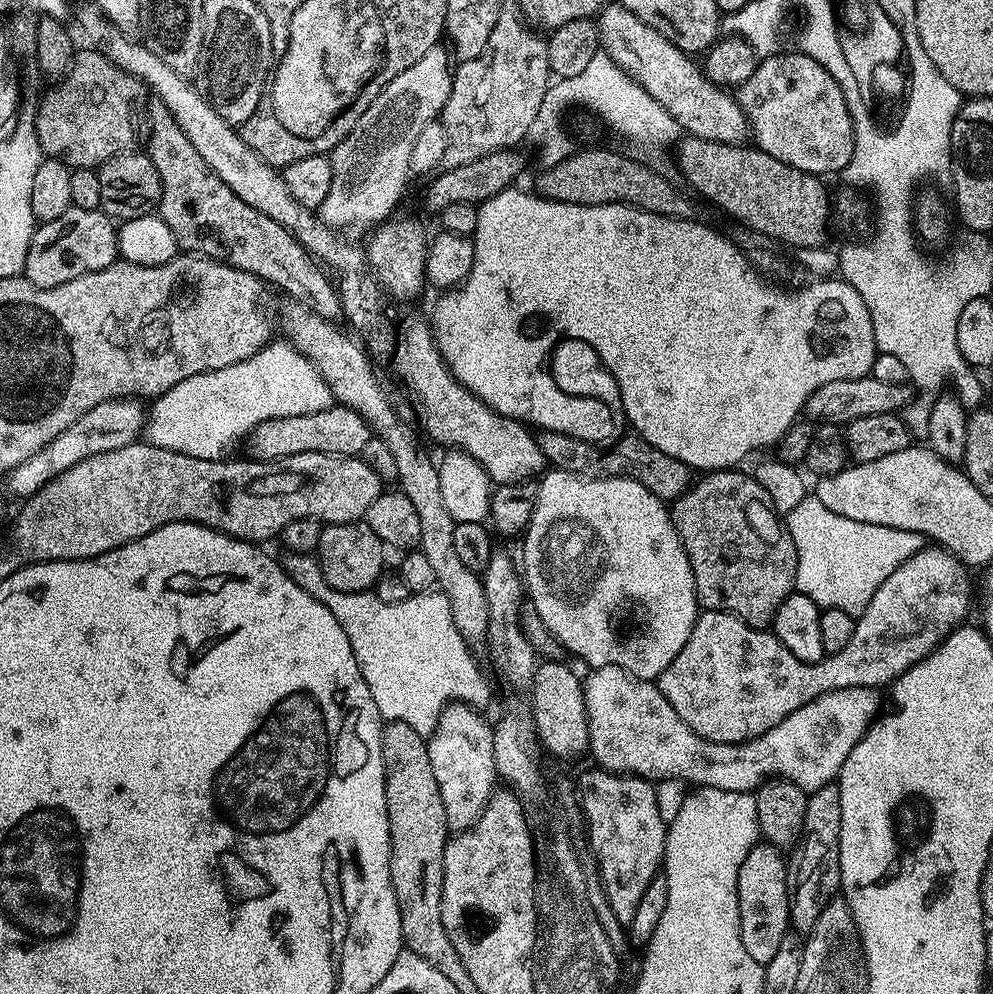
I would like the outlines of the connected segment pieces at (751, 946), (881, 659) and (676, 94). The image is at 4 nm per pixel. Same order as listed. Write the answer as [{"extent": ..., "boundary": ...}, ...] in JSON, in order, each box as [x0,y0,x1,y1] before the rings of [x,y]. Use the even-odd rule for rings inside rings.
[{"extent":[738,842,789,965],"boundary":[[[758,842],[746,854],[742,870],[738,870],[738,914],[740,915],[740,933],[742,946],[750,953],[754,962],[766,965],[778,946],[782,946],[784,937],[789,935],[788,919],[788,865],[786,856],[779,848],[770,843]]]},{"extent":[658,546,974,744],"boundary":[[[939,546],[921,547],[920,551],[914,553],[909,560],[902,562],[902,566],[898,566],[898,570],[894,570],[894,574],[890,574],[890,578],[886,578],[886,582],[882,582],[882,586],[878,586],[878,590],[874,590],[874,598],[870,598],[864,613],[856,617],[854,638],[850,638],[850,643],[843,650],[825,655],[824,659],[816,664],[807,664],[798,658],[794,658],[794,654],[790,654],[790,650],[786,650],[786,646],[782,646],[782,642],[771,631],[763,628],[751,628],[746,622],[742,622],[742,618],[723,610],[719,612],[701,611],[696,617],[686,646],[682,646],[682,650],[678,650],[678,658],[674,658],[674,662],[670,662],[670,666],[666,666],[666,670],[658,678],[660,689],[666,698],[666,702],[670,702],[670,706],[674,706],[674,710],[678,710],[678,718],[682,718],[682,722],[686,722],[686,726],[690,726],[690,730],[698,733],[703,740],[718,744],[745,744],[747,740],[753,740],[762,734],[766,734],[768,730],[778,726],[784,718],[794,714],[794,710],[806,706],[806,702],[810,702],[830,690],[835,688],[875,688],[880,690],[883,689],[883,684],[888,686],[895,682],[903,672],[910,670],[910,666],[922,662],[922,658],[929,656],[950,633],[955,632],[967,621],[964,619],[968,616],[968,607],[971,604],[973,607],[974,604],[974,588],[968,585],[968,572],[969,569],[963,562],[957,556],[953,556],[947,548]]]},{"extent":[598,2,749,144],"boundary":[[[619,2],[605,3],[600,9],[598,31],[602,51],[626,75],[639,82],[646,94],[650,94],[658,106],[667,110],[687,135],[727,144],[742,144],[749,139],[748,119],[735,95],[707,80],[695,59],[668,41],[658,30],[640,21]]]}]

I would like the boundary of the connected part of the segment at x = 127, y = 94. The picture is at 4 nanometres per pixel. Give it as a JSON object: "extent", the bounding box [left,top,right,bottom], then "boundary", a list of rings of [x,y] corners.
{"extent":[34,47,150,169],"boundary":[[[95,47],[77,51],[72,71],[59,81],[57,88],[52,88],[43,97],[39,97],[34,109],[36,113],[36,133],[40,142],[40,151],[45,157],[60,160],[69,168],[99,169],[119,152],[126,152],[137,147],[136,135],[146,116],[146,101],[150,93],[138,78],[122,70],[114,62],[106,59],[104,53]]]}

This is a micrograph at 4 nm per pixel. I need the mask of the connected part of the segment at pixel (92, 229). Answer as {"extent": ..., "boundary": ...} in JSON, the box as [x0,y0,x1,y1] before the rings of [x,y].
{"extent":[23,208,118,288],"boundary":[[[68,208],[66,214],[62,214],[62,218],[54,218],[50,222],[40,224],[33,232],[23,275],[34,286],[53,288],[62,286],[62,282],[70,282],[82,274],[102,270],[116,263],[118,259],[117,231],[113,217],[108,216],[100,208]]]}

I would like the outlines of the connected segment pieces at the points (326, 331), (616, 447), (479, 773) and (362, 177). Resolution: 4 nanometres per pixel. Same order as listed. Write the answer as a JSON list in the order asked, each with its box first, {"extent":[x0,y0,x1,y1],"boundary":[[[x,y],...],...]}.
[{"extent":[284,303,488,642],"boundary":[[[293,303],[292,308],[284,312],[284,332],[288,343],[304,353],[308,361],[322,374],[330,386],[335,403],[344,404],[350,410],[362,414],[362,418],[372,428],[373,437],[386,442],[398,465],[398,478],[395,483],[399,491],[410,498],[422,525],[422,538],[418,551],[426,554],[430,566],[434,569],[434,578],[439,591],[449,599],[453,610],[454,624],[468,642],[483,641],[488,634],[488,607],[484,593],[483,579],[477,573],[467,569],[458,558],[454,546],[454,526],[456,520],[450,518],[446,505],[442,503],[442,486],[438,486],[440,469],[422,449],[416,445],[416,436],[412,428],[396,413],[394,405],[388,401],[368,356],[330,320],[323,320],[302,304]]]},{"extent":[538,431,694,502],"boundary":[[[541,431],[538,439],[545,461],[553,469],[573,472],[575,476],[585,478],[617,476],[633,480],[646,486],[646,490],[650,490],[650,494],[654,494],[659,500],[665,502],[678,499],[694,480],[693,469],[689,468],[687,464],[683,464],[678,458],[670,458],[670,454],[662,454],[662,450],[650,446],[650,442],[646,442],[635,434],[624,436],[621,440],[613,439],[607,447],[597,446],[595,443],[579,440],[570,434],[561,432]]]},{"extent":[427,703,498,833],"boundary":[[[453,703],[445,708],[438,718],[438,726],[431,736],[427,737],[430,766],[434,766],[438,794],[442,794],[446,822],[453,833],[473,828],[476,819],[487,806],[488,799],[498,788],[493,725],[487,724],[480,715],[470,704]]]},{"extent":[318,46,454,238],"boundary":[[[437,46],[426,50],[426,54],[422,54],[422,58],[418,58],[418,62],[414,62],[406,70],[395,73],[391,77],[392,81],[361,110],[360,117],[352,124],[352,129],[337,142],[336,149],[330,152],[330,190],[326,190],[326,198],[322,198],[318,209],[320,220],[326,222],[326,226],[349,237],[360,238],[356,236],[363,237],[371,233],[395,213],[392,211],[403,196],[408,176],[410,177],[410,146],[414,146],[418,130],[422,130],[422,126],[429,120],[439,117],[444,111],[444,104],[448,101],[454,75],[450,64],[448,68],[448,56],[450,60],[447,47]]]}]

